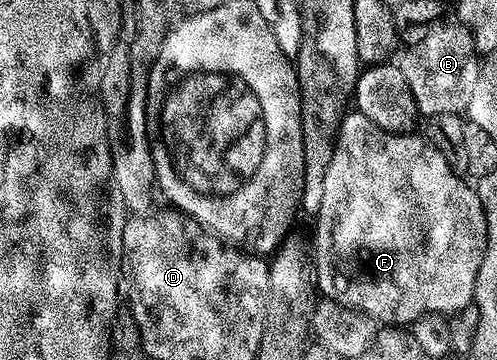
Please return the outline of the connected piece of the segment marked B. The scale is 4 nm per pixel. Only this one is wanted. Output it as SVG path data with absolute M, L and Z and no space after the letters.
M447 19L430 26L420 41L412 41L406 48L398 54L397 64L401 75L405 75L405 83L409 83L409 91L413 91L416 110L424 118L446 113L462 114L469 107L481 64L473 35L458 20Z

